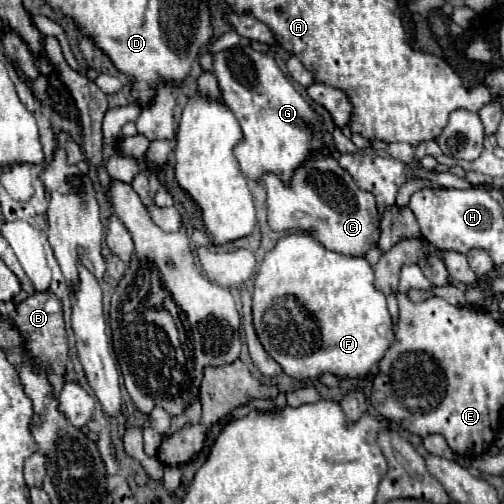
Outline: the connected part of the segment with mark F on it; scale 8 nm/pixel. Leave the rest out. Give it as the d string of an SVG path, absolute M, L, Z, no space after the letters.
M311 233L283 237L265 255L253 283L253 327L265 351L301 383L323 373L365 377L395 339L385 295L373 287L367 259L329 251Z

